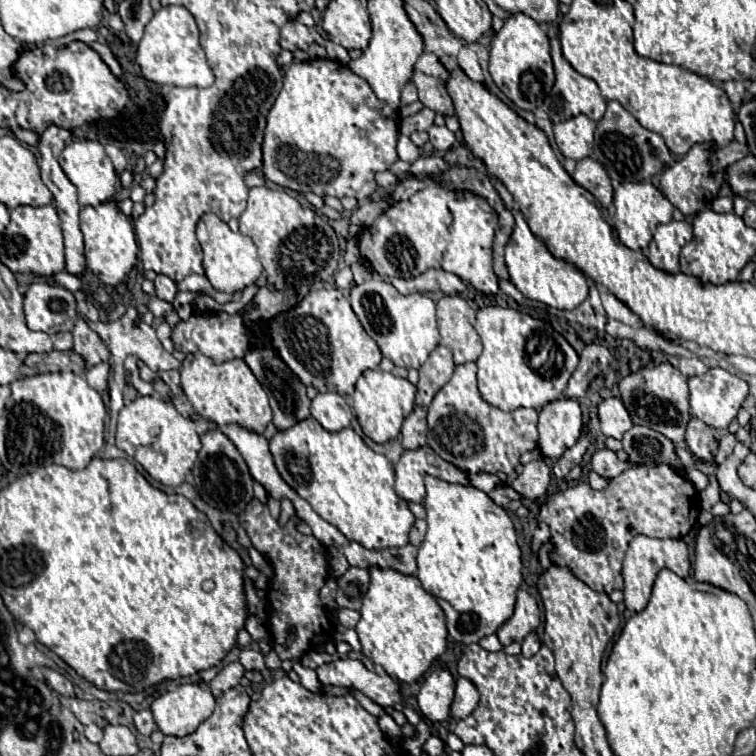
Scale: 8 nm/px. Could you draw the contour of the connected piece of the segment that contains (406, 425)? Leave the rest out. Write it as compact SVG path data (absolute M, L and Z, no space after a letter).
M416 407L402 423L402 447L404 449L418 449L426 445L426 411L422 407Z

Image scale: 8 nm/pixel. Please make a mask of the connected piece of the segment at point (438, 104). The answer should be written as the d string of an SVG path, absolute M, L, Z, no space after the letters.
M414 71L412 83L416 85L418 97L424 103L424 107L428 107L440 115L454 115L452 99L450 99L442 81L438 81L432 75L424 75L420 71Z

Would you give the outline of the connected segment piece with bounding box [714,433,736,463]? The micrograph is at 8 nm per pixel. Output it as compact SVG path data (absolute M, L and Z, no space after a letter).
M732 433L722 435L722 437L720 437L720 447L718 447L718 453L716 453L716 457L714 457L714 459L716 459L716 463L724 461L724 459L732 453L734 445L736 445L736 437L734 437Z

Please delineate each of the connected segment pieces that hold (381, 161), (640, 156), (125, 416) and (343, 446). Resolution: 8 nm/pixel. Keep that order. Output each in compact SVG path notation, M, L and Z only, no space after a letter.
M310 59L310 61L296 61L292 63L286 73L284 73L284 87L278 93L270 113L266 115L266 129L264 129L264 141L262 141L262 173L266 179L274 181L280 187L288 187L296 193L306 193L312 191L316 195L334 195L334 197L356 197L366 199L368 195L372 195L376 191L376 181L374 175L378 171L386 171L390 169L390 165L394 161L398 161L398 153L396 153L396 141L398 141L398 123L396 119L386 119L382 117L382 101L378 101L374 97L374 91L370 89L370 85L366 85L366 81L362 81L362 77L358 77L356 73L352 73L346 65L332 61L332 59Z
M608 101L604 117L598 121L594 131L592 157L596 157L608 171L612 181L618 183L644 183L652 181L672 163L672 153L668 151L662 137L654 131L644 129L632 113L628 113L618 101Z
M136 397L132 403L124 405L118 415L116 447L134 457L152 479L178 487L184 483L186 473L194 467L196 455L200 451L200 437L196 433L196 423L176 411L176 407L158 397Z
M308 417L290 429L278 431L270 439L270 453L282 479L348 539L358 541L366 549L402 547L408 543L414 515L394 491L394 467L384 455L372 451L352 427L330 433L314 417Z

